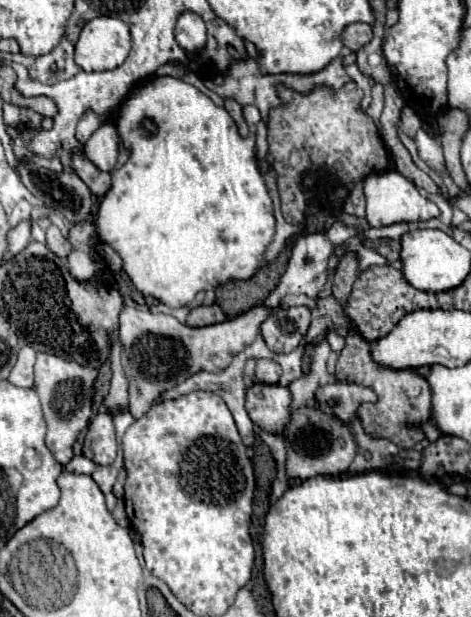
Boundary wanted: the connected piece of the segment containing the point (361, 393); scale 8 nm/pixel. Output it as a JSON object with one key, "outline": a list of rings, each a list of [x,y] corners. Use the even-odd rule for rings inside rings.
{"outline":[[[342,383],[320,387],[316,397],[320,401],[320,405],[318,405],[320,409],[324,409],[324,411],[330,409],[332,415],[340,417],[348,425],[352,423],[352,417],[354,417],[360,403],[364,403],[364,401],[374,403],[376,401],[372,389],[366,389],[366,387],[360,387],[360,385],[342,385]],[[328,401],[336,401],[336,405],[328,407],[326,405]]]}

